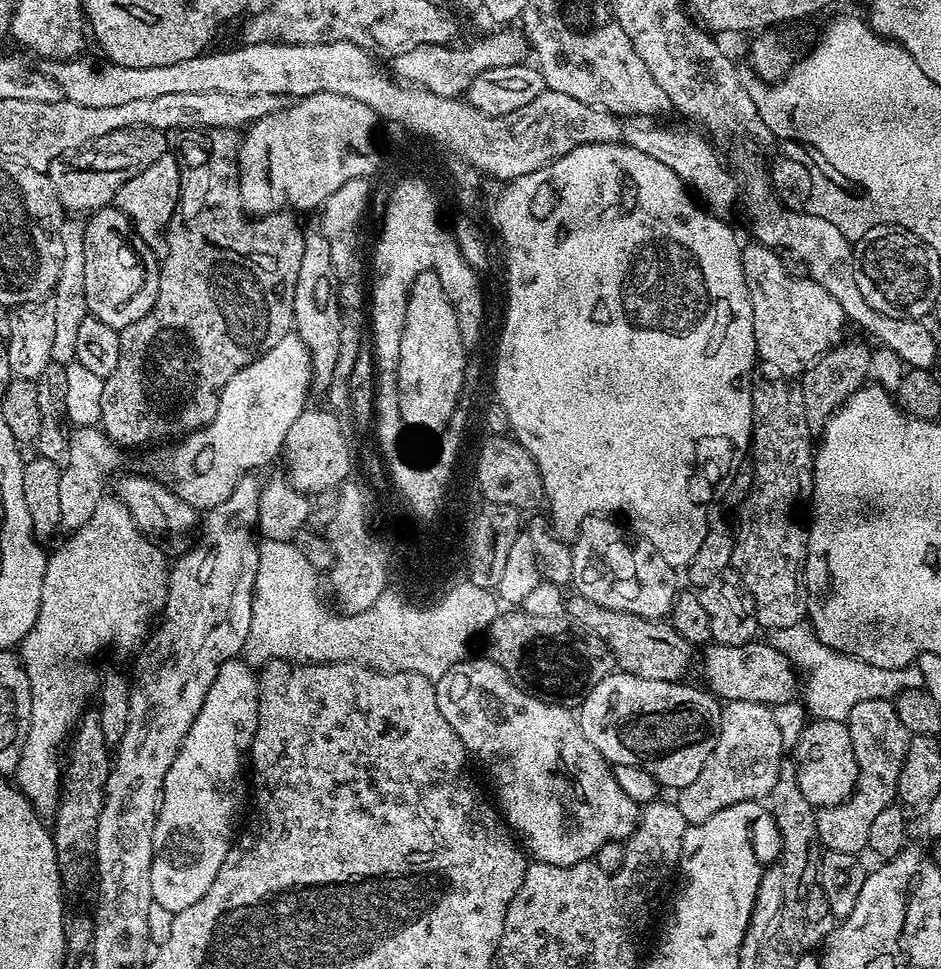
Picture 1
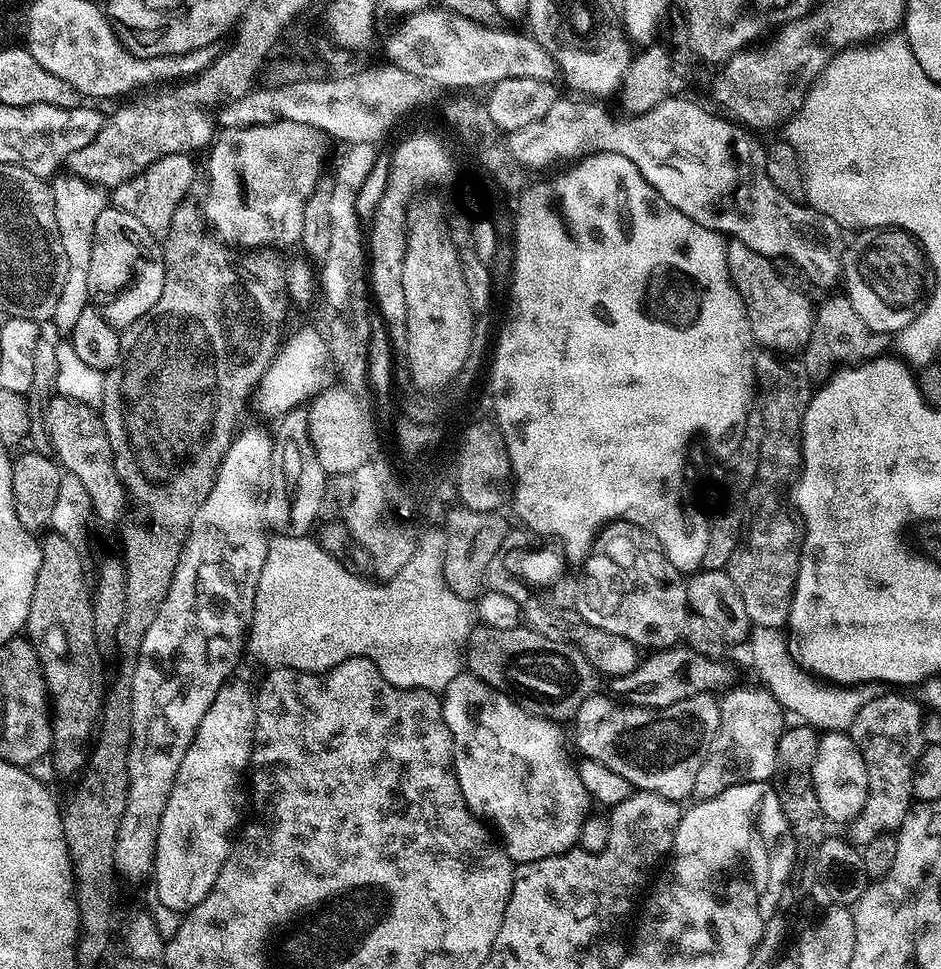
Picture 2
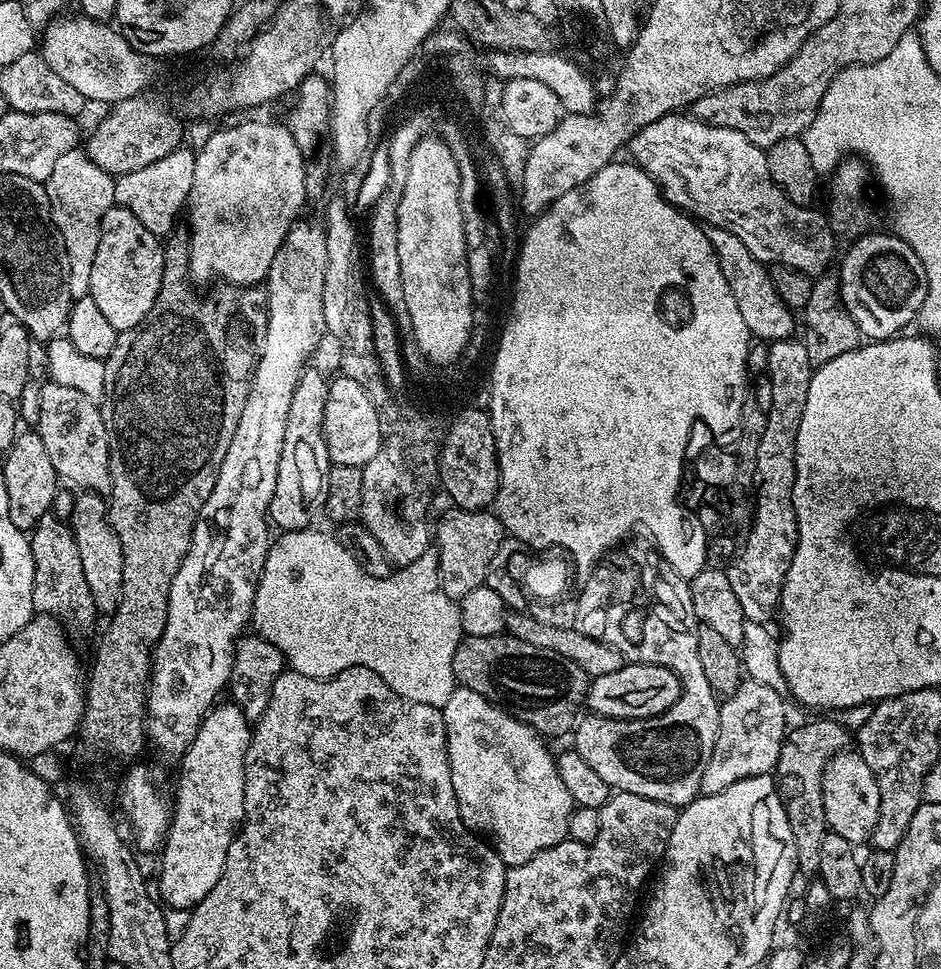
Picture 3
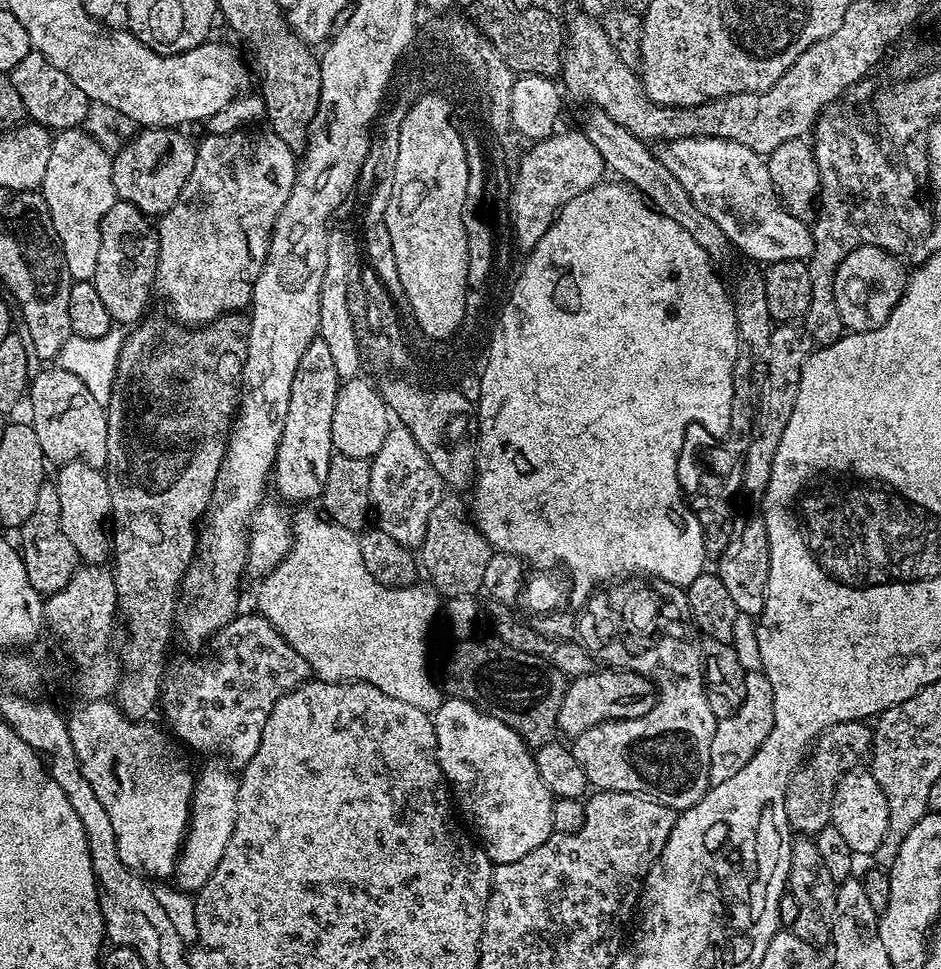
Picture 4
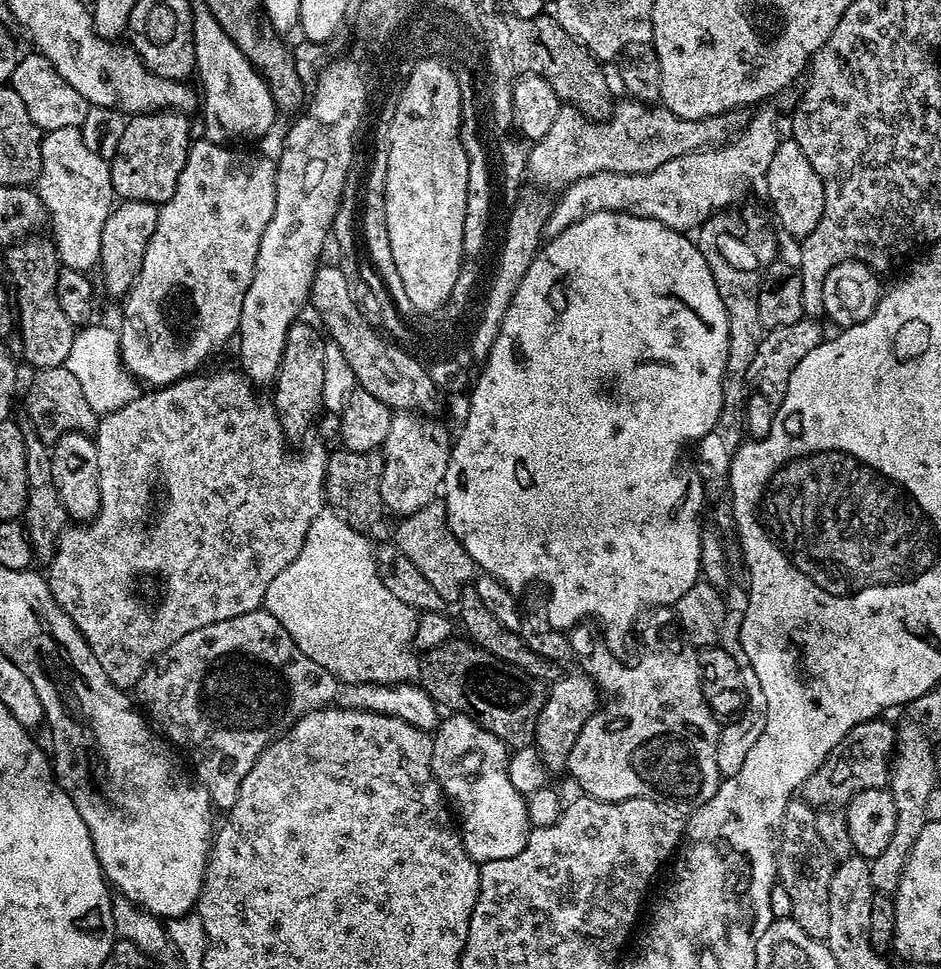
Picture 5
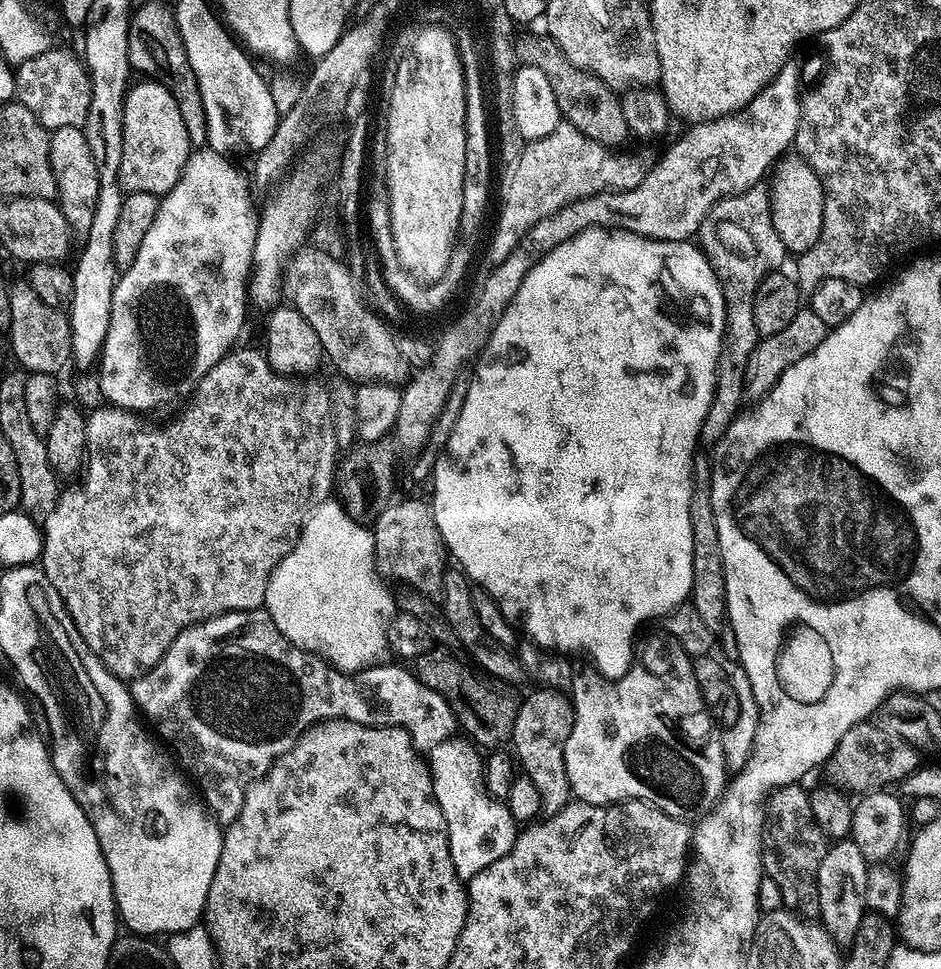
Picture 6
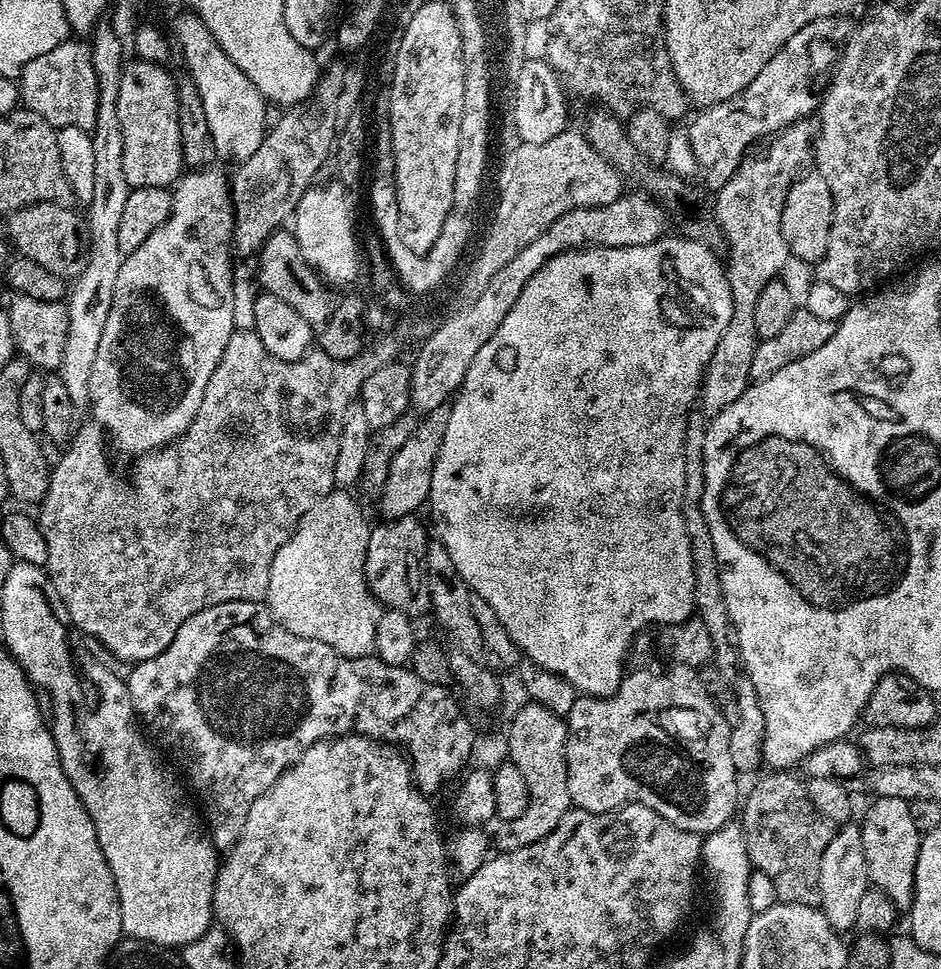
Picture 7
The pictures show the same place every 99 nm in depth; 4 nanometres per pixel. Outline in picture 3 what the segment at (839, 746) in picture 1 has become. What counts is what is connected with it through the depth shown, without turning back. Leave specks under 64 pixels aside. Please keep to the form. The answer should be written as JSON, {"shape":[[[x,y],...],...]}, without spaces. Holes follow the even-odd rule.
{"shape":[[[848,750],[837,751],[828,761],[822,778],[822,806],[826,810],[826,822],[831,832],[846,838],[846,842],[854,846],[860,846],[863,840],[865,843],[871,837],[880,813],[878,782],[859,751],[844,751]]]}

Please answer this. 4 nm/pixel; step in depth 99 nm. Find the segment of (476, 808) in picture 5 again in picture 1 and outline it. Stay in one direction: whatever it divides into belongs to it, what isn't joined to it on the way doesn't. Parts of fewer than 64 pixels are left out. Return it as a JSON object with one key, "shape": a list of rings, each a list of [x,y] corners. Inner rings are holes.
{"shape":[[[465,658],[461,660],[459,664],[456,664],[450,670],[446,670],[446,674],[435,681],[438,710],[442,710],[442,718],[446,718],[446,722],[450,722],[454,734],[458,734],[458,738],[464,744],[465,752],[471,754],[473,757],[480,756],[485,770],[492,775],[492,784],[496,787],[497,801],[495,800],[495,803],[498,805],[503,819],[506,821],[509,829],[514,833],[517,841],[522,845],[525,853],[535,863],[549,864],[555,868],[569,868],[577,864],[580,860],[591,861],[595,857],[597,850],[608,844],[611,840],[627,841],[628,837],[632,835],[633,830],[636,828],[636,821],[640,818],[641,809],[630,799],[629,795],[624,793],[622,786],[618,786],[618,782],[612,773],[612,768],[604,756],[598,754],[598,750],[594,750],[594,746],[590,746],[586,734],[582,734],[579,719],[574,715],[573,709],[571,712],[568,709],[571,707],[542,700],[539,695],[520,688],[505,674],[502,666],[492,660],[487,658],[481,658],[481,660],[472,659]]]}

